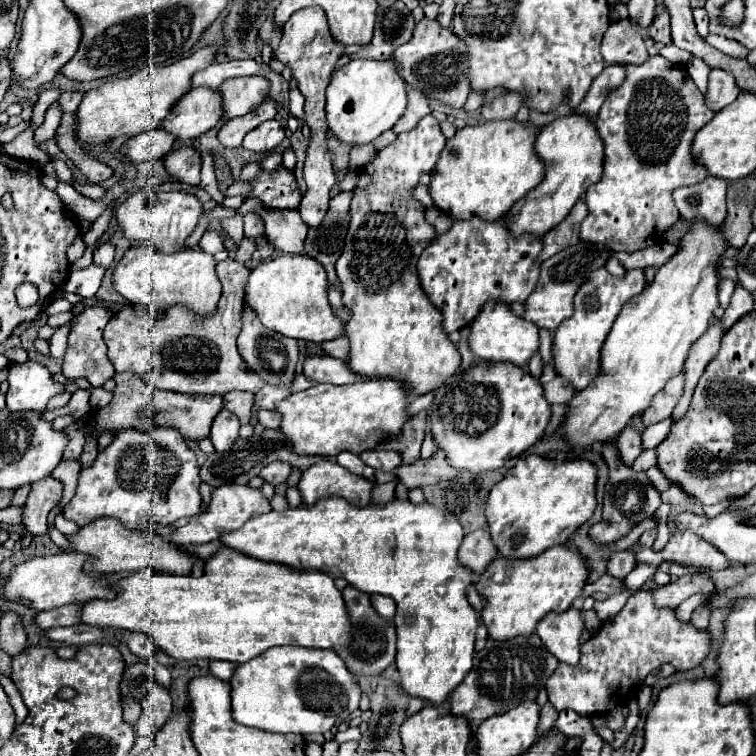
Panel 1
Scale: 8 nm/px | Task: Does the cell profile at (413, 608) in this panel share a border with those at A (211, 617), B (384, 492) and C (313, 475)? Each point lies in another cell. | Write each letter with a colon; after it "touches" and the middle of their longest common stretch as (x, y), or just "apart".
A: touches (279, 562)
B: touches (383, 504)
C: touches (338, 496)

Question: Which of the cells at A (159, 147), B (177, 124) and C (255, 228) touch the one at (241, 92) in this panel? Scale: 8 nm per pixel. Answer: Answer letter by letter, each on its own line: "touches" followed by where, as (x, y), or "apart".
A: apart
B: touches (222, 103)
C: apart

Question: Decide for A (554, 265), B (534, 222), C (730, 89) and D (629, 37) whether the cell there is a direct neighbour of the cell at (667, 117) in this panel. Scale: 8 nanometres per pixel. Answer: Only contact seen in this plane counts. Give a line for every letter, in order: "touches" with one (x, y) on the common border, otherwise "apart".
A: touches (598, 242)
B: touches (603, 153)
C: touches (707, 104)
D: touches (637, 63)

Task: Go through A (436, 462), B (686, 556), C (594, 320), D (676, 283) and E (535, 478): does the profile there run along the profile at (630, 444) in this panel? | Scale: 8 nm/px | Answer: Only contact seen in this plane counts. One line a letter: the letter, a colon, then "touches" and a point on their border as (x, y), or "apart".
A: apart
B: apart
C: apart
D: touches (620, 431)
E: apart

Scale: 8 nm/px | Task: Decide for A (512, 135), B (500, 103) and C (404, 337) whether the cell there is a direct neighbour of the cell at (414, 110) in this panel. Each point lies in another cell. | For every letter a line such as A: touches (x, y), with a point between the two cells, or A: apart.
A: apart
B: apart
C: touches (415, 126)

